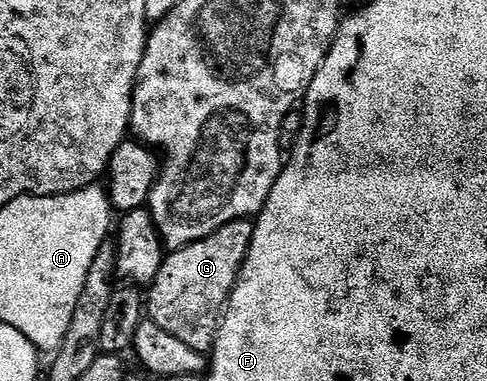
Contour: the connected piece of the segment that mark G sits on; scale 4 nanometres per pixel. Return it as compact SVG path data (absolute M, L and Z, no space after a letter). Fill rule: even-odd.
M237 219L200 241L171 250L163 258L160 273L156 273L145 296L149 319L172 333L172 337L184 341L188 349L213 352L218 326L238 283L253 232L254 223L250 219Z

